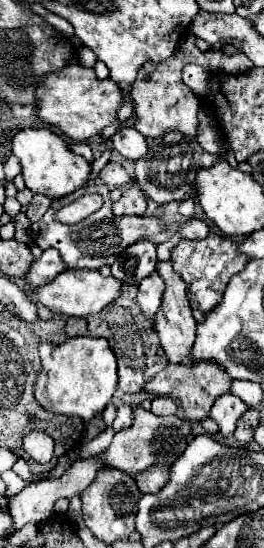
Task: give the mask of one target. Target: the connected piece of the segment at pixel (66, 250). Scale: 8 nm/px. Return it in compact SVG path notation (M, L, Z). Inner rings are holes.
M95 184L93 192L101 194L103 196L103 208L95 214L91 214L87 220L79 222L79 224L61 224L57 220L53 220L53 214L65 206L65 204L71 204L73 200L77 200L79 196L83 196L87 192L87 188L81 188L61 200L55 200L51 202L49 210L43 214L43 218L35 224L31 224L31 238L33 242L41 248L41 250L47 250L47 248L57 248L61 252L61 258L65 260L67 268L87 268L87 270L97 270L101 268L103 264L113 264L117 254L121 254L121 250L125 250L129 244L137 242L137 240L143 240L143 238L153 238L157 236L161 230L163 230L163 222L153 218L153 216L125 216L125 218L117 218L111 210L111 198L109 198L109 190L105 184Z

